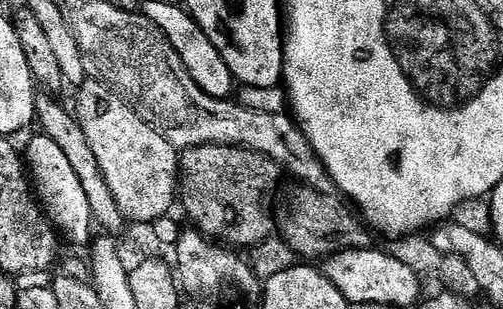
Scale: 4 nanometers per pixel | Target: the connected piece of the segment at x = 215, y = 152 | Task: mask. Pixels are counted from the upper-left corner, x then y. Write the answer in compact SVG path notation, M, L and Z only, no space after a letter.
M210 145L182 151L181 198L183 194L183 206L195 221L194 229L223 244L254 248L266 243L277 226L271 219L271 193L279 174L276 163L237 146Z

